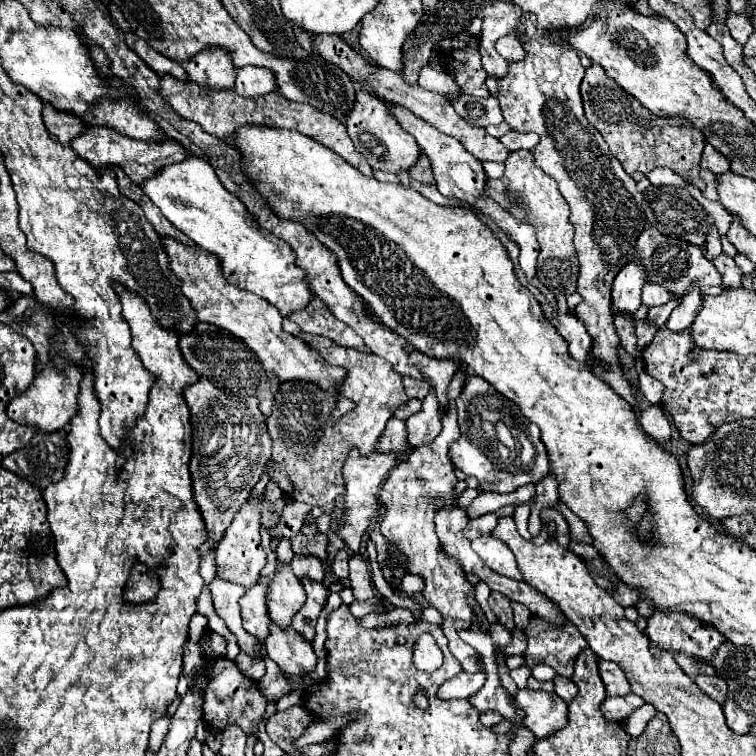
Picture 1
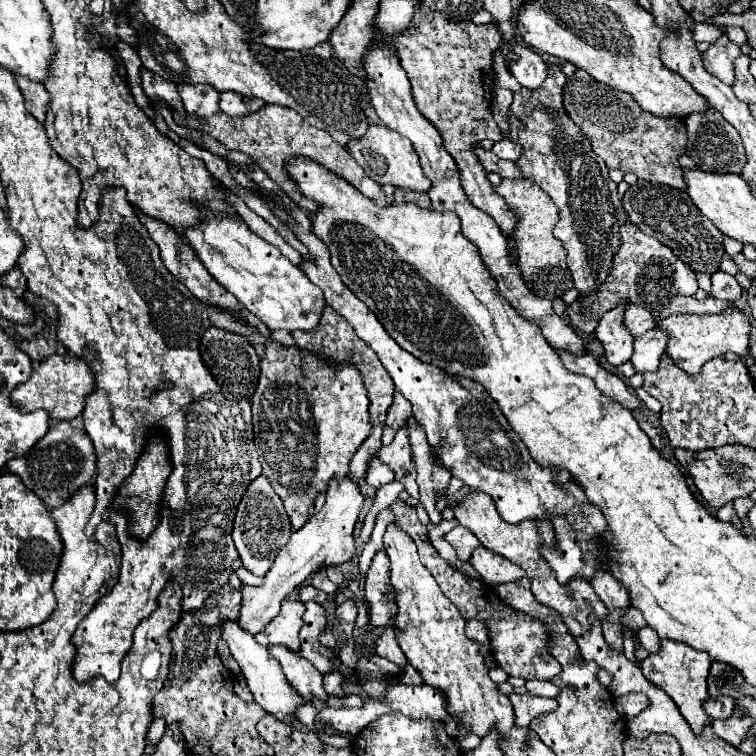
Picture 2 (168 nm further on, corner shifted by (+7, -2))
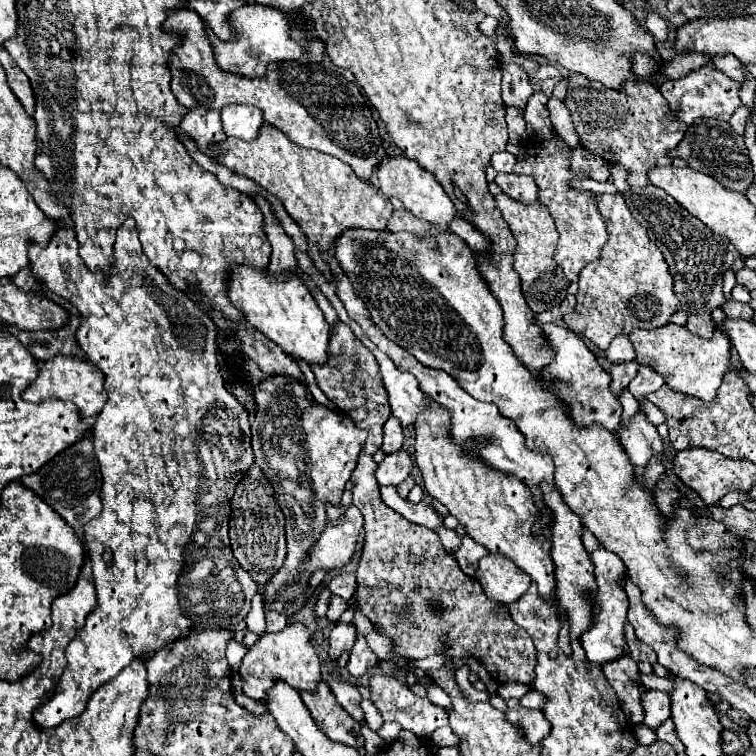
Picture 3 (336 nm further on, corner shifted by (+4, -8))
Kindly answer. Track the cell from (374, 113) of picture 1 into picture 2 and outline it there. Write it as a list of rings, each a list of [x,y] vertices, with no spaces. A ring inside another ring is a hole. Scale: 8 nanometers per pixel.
[[[370,125],[368,133],[360,141],[354,141],[352,145],[348,145],[348,153],[364,169],[364,173],[370,179],[378,181],[380,185],[392,185],[392,187],[400,187],[400,189],[418,191],[418,193],[428,193],[432,187],[430,179],[424,175],[424,171],[420,167],[420,161],[418,161],[418,155],[414,151],[412,143],[388,127]]]

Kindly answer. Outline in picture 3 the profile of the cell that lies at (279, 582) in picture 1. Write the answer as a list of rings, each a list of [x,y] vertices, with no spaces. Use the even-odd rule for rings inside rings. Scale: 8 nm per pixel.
[[[291,621],[285,629],[277,633],[261,635],[257,643],[243,657],[241,667],[239,667],[239,677],[243,683],[243,693],[261,703],[265,703],[265,691],[271,687],[271,681],[275,679],[287,681],[297,691],[299,689],[313,691],[317,683],[321,681],[321,663],[311,643],[309,629],[299,621]]]

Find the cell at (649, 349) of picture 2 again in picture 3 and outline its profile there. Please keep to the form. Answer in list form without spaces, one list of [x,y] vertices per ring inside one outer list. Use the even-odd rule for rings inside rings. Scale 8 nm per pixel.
[[[639,367],[639,373],[629,383],[629,391],[639,401],[645,397],[645,393],[653,393],[663,385],[663,377],[657,371],[651,371],[651,367]]]

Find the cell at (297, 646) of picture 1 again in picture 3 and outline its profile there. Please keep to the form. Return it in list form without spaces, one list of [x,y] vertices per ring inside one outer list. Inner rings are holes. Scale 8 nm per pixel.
[[[319,683],[319,687],[315,687],[315,695],[311,695],[311,691],[299,691],[299,695],[303,697],[303,703],[311,711],[319,727],[333,741],[339,741],[357,749],[365,745],[365,737],[361,735],[361,725],[355,719],[351,719],[343,711],[343,707],[339,707],[327,683]]]

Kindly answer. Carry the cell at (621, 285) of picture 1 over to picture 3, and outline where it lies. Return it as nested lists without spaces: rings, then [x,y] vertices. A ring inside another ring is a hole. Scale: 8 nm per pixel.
[[[631,361],[631,363],[613,363],[611,365],[611,391],[615,393],[615,395],[619,395],[621,393],[621,389],[625,389],[627,385],[629,385],[629,381],[637,375],[637,369],[639,369],[639,365],[635,363],[635,361]]]

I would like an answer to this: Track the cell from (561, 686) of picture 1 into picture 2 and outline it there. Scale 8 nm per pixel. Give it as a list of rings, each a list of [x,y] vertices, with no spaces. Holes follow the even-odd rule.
[[[526,681],[524,685],[528,689],[528,693],[532,695],[540,695],[540,697],[550,697],[554,699],[560,693],[558,685],[552,685],[550,681]]]

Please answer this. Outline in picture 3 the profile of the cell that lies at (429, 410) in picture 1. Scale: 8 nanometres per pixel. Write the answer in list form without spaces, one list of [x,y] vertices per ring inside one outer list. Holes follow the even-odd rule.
[[[401,449],[399,453],[391,453],[387,455],[379,467],[377,467],[377,481],[379,485],[399,485],[401,481],[405,481],[413,471],[413,459],[411,453]]]

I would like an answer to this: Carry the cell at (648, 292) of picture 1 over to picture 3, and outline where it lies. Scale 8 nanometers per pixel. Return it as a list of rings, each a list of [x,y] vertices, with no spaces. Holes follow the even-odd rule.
[[[617,335],[609,349],[605,351],[607,359],[611,363],[621,363],[621,361],[633,361],[635,359],[635,347],[631,347],[631,339],[629,335]]]

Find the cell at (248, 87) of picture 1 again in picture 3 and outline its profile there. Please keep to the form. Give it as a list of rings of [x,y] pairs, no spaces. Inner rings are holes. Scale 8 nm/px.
[[[231,105],[231,107],[223,107],[221,121],[227,137],[251,141],[259,133],[259,127],[263,123],[263,111],[251,105]]]

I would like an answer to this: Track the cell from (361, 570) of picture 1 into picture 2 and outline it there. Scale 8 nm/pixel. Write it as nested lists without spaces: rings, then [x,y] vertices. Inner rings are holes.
[[[348,599],[346,603],[342,603],[342,605],[336,607],[338,623],[342,623],[342,621],[346,621],[346,623],[354,623],[354,621],[356,621],[356,613],[358,613],[358,609],[356,609],[356,605],[354,605],[352,599]]]

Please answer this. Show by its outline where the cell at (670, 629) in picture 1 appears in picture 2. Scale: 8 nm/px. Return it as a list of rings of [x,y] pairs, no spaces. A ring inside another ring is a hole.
[[[662,641],[660,651],[656,655],[648,655],[648,659],[642,661],[644,677],[662,691],[666,691],[666,695],[676,703],[682,717],[688,721],[690,729],[696,735],[700,735],[702,729],[712,721],[704,711],[704,703],[710,697],[706,687],[708,669],[710,669],[710,657],[706,653],[700,653],[688,645],[680,645],[678,641]]]

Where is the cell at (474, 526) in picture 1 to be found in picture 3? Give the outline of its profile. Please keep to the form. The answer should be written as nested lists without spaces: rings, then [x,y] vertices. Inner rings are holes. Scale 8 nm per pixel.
[[[463,535],[463,537],[461,537],[459,551],[455,553],[455,557],[457,557],[457,563],[459,563],[459,567],[463,569],[463,573],[469,575],[469,577],[473,577],[475,571],[477,571],[479,559],[485,557],[487,553],[489,553],[489,551],[487,551],[483,545],[475,543],[469,535]]]

